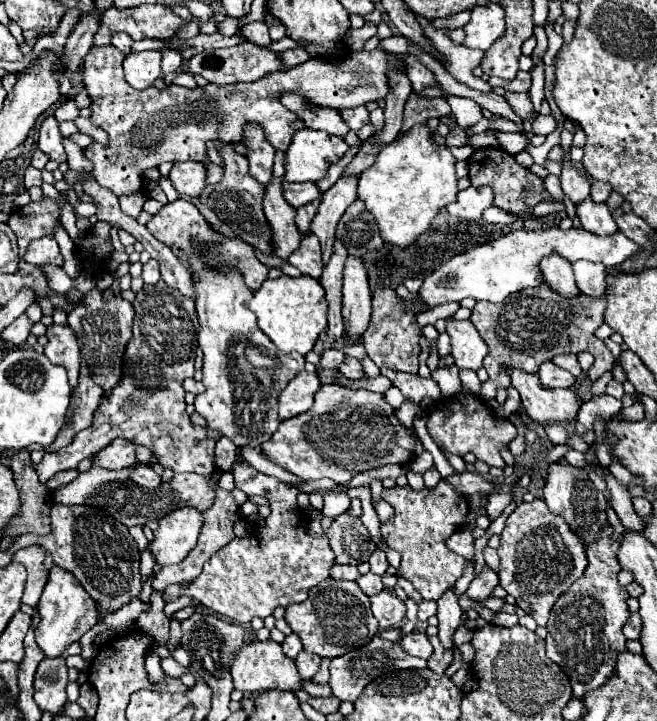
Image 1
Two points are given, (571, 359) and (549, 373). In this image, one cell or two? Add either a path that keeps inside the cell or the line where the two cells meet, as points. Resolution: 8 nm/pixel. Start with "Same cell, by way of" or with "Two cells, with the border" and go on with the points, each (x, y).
Two cells, with the border (552, 361), (558, 367), (568, 370), (571, 374), (573, 374), (573, 376), (576, 376), (576, 379), (578, 380)

